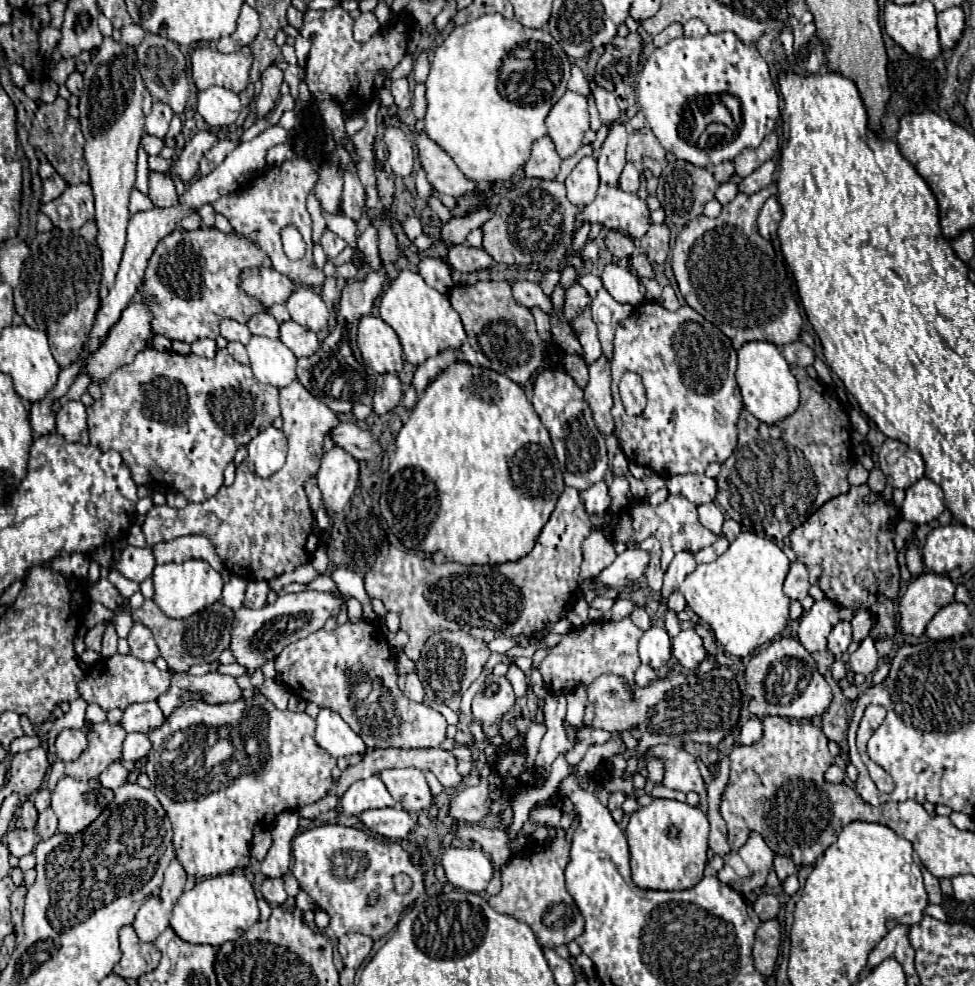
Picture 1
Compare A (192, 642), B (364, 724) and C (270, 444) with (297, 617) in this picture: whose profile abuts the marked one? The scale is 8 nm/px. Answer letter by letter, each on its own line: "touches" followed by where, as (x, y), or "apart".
A: touches (231, 629)
B: touches (297, 641)
C: apart

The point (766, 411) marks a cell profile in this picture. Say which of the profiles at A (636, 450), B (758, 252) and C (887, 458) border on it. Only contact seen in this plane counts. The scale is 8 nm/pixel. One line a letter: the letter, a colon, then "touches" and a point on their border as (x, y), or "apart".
A: touches (736, 380)
B: touches (758, 340)
C: apart

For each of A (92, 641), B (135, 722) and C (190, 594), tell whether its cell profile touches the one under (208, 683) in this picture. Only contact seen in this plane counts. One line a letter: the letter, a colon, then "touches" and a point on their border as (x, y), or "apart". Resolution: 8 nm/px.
A: apart
B: touches (160, 709)
C: apart

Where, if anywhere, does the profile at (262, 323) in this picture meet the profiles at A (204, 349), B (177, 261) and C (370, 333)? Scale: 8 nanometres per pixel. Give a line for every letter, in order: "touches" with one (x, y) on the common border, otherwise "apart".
A: apart
B: touches (254, 315)
C: apart

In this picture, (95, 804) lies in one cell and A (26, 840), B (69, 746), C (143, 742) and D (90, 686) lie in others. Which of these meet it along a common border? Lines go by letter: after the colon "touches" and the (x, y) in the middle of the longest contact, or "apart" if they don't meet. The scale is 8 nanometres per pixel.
A: apart
B: apart
C: apart
D: apart

